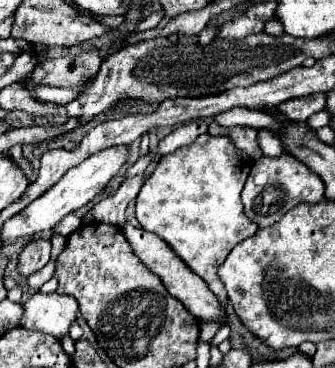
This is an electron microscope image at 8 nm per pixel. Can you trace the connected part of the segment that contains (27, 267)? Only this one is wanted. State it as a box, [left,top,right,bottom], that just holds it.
[19,238,51,276]

